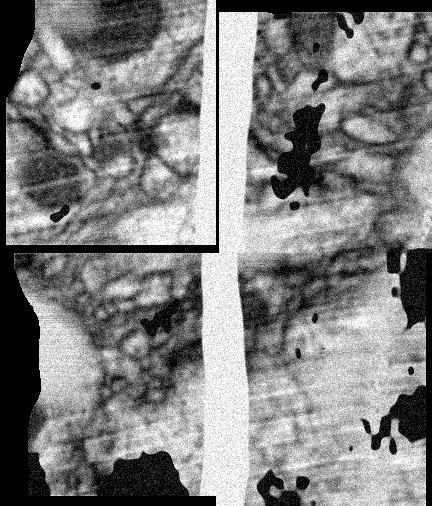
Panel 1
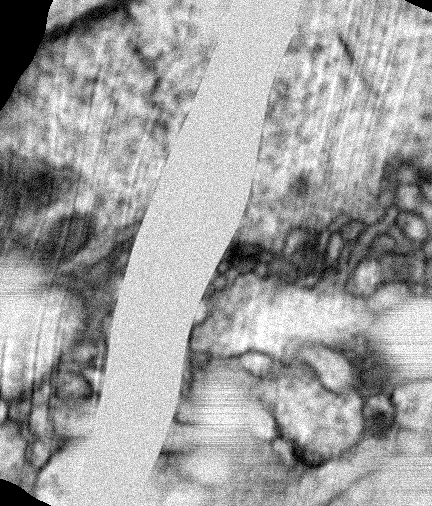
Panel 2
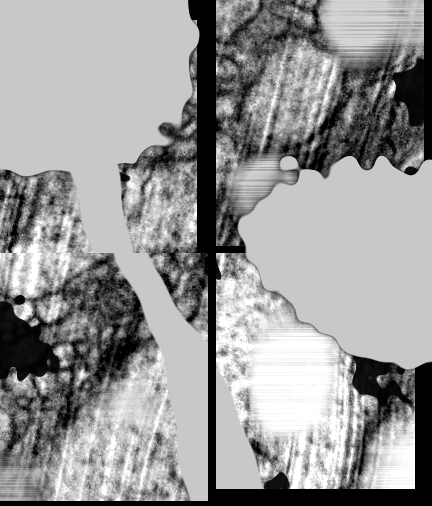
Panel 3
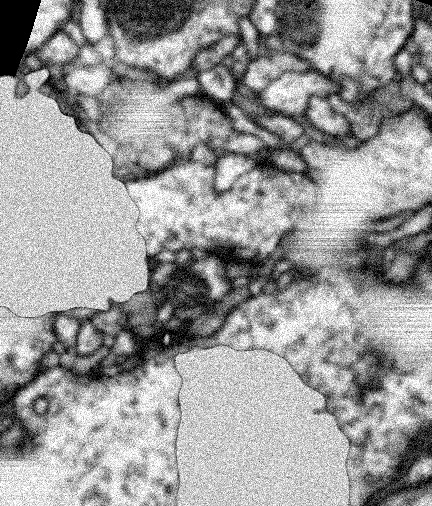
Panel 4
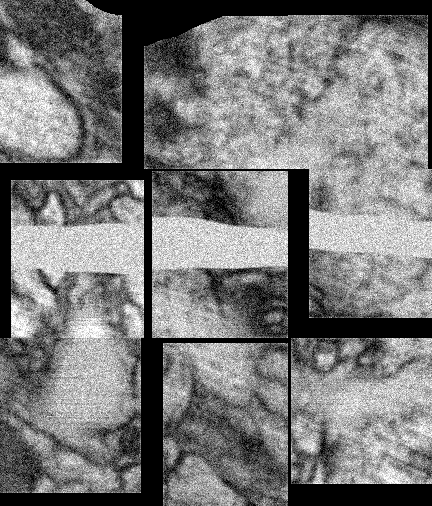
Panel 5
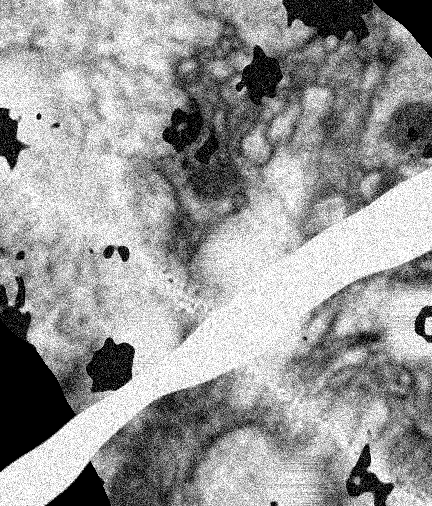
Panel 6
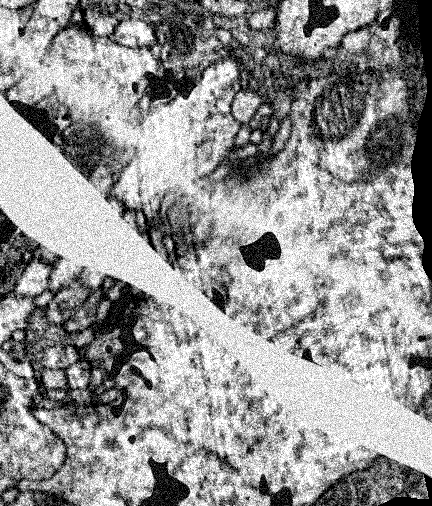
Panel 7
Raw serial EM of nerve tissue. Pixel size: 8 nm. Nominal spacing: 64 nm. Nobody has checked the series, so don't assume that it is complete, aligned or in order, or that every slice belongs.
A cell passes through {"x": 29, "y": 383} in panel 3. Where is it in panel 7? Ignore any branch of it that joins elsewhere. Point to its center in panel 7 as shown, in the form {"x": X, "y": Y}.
{"x": 54, "y": 379}

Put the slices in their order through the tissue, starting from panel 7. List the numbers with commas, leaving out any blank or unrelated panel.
7, 2, 5, 6, 1, 4, 3

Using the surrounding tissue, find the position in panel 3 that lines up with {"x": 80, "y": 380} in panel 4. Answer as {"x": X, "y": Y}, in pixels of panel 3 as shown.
{"x": 58, "y": 423}

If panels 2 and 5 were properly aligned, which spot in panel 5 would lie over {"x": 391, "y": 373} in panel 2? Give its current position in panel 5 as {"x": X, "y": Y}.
{"x": 203, "y": 438}

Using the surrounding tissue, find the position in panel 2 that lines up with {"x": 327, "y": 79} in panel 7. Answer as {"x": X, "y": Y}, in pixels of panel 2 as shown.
{"x": 54, "y": 271}

